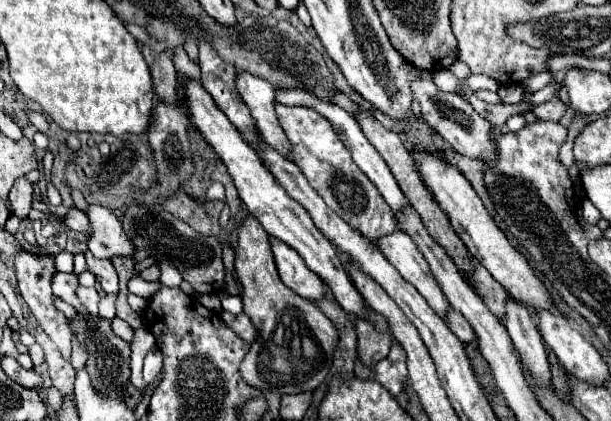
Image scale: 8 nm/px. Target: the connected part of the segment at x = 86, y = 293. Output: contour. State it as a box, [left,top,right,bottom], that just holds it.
[77,287,99,313]

